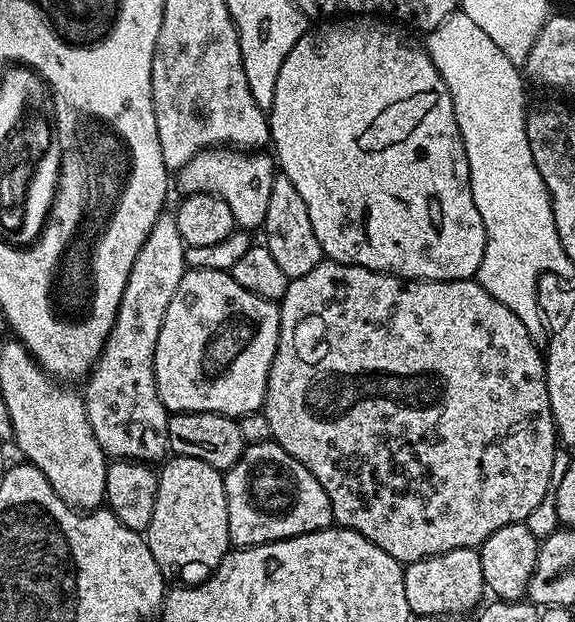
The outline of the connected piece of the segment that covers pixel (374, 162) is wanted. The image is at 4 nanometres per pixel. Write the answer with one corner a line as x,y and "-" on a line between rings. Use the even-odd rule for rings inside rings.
345,16
306,30
295,48
287,52
283,68
279,68
279,80
275,80
275,100
271,100
271,108
267,112
271,150
280,173
285,174
287,180
295,184
299,196
303,196
307,216
311,216
311,228
315,228
322,255
328,261
378,270
380,274
393,274
411,282
450,282
473,278
483,260
485,229
479,208
475,208
475,200
471,196
467,152
455,120
451,92
447,92
447,84
443,84
424,45
417,43
416,46
396,28
392,21
381,16

